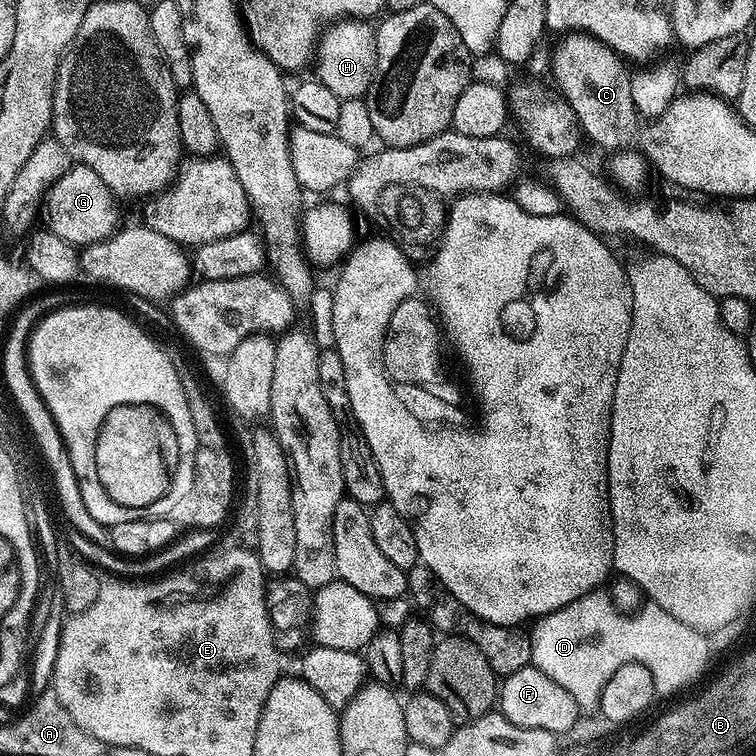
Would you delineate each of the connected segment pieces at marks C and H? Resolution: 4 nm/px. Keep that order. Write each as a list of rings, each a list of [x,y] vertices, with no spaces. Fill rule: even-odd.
[[[584,32],[565,33],[559,40],[553,47],[550,65],[557,91],[570,102],[587,139],[589,137],[602,148],[621,149],[622,142],[629,140],[630,132],[638,121],[632,100],[632,74],[626,68],[625,59],[595,36]]]
[[[344,18],[339,22],[333,23],[331,27],[329,27],[327,31],[319,37],[318,43],[315,45],[314,68],[315,64],[315,79],[320,80],[322,82],[322,86],[326,86],[327,89],[334,90],[334,94],[338,94],[340,101],[361,99],[361,97],[367,93],[369,86],[372,85],[372,76],[376,72],[375,27],[373,27],[371,23],[365,22],[360,18]]]

